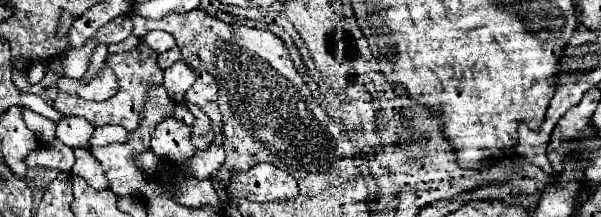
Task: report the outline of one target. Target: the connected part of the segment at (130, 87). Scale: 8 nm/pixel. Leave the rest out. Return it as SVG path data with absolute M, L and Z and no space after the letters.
M140 40L140 44L124 54L110 54L106 58L106 64L114 70L116 78L118 78L118 94L104 100L104 102L88 102L84 98L78 96L70 96L70 94L58 94L56 102L52 102L52 106L56 106L56 110L64 116L82 116L86 118L92 126L104 126L104 124L120 124L126 130L136 130L140 116L142 116L142 104L146 100L146 86L148 82L156 82L162 84L162 68L156 62L156 56L150 54L150 48Z

